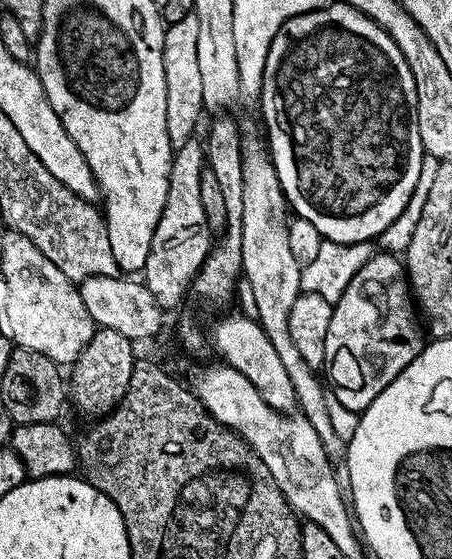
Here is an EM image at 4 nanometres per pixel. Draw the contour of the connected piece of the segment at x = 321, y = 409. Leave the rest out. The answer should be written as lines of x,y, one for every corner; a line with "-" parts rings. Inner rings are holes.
264,146
259,148
249,147
245,153
245,164
243,165
243,221
241,228
243,229
243,237
241,238
241,270
243,279
249,282
249,295
253,298
253,307
255,318
261,327
267,333
267,337
271,341
271,345
275,345
275,353
279,353
279,361
283,361
283,369
287,369
287,377
291,377
291,385
295,389
295,397
297,398
297,407
300,414
305,415
307,421
315,428
319,439
323,443
323,449
329,455
329,462
334,465
341,465
345,462
345,452
347,445
335,433
331,425
331,417
329,416
329,404
327,400
327,391
317,380
318,372
307,365
307,361
303,361
303,357
299,357
299,349
295,349
295,341
291,341
291,333
289,332
289,318
291,317
291,305
295,305
297,296
302,294
301,289
301,269
302,264
297,263
297,255
293,252
293,247
289,244
289,231
285,228
285,211
287,215
287,204
285,202
285,194
281,191
279,185
279,177
275,173
272,160
266,155
267,151

